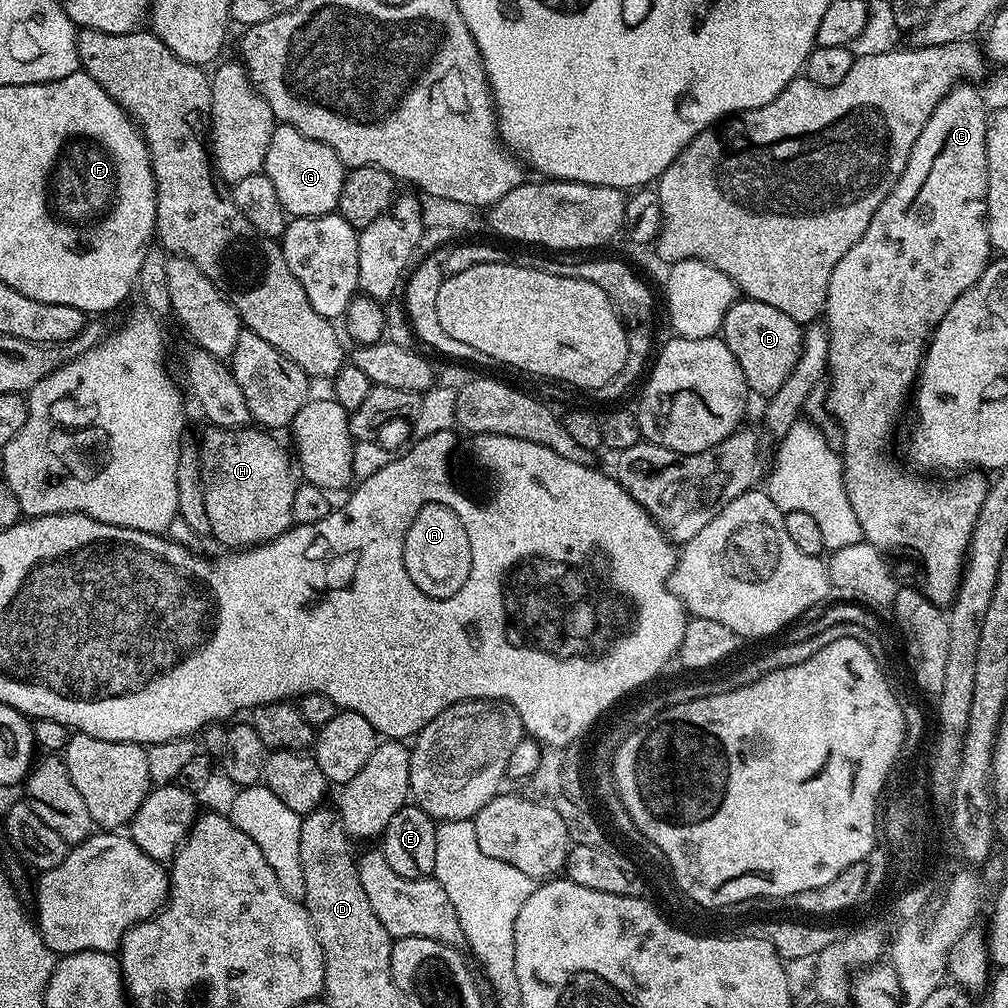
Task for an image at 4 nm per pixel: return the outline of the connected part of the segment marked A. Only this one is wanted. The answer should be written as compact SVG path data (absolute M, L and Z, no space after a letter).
M424 508L424 512L420 512L420 520L416 520L416 524L412 524L411 530L406 530L404 565L406 574L410 574L414 586L418 586L418 590L422 590L422 594L435 600L445 600L458 594L458 590L462 590L462 586L466 586L466 578L470 578L470 566L472 565L470 538L464 533L464 527L458 517L452 516L452 512L447 512L445 508Z

